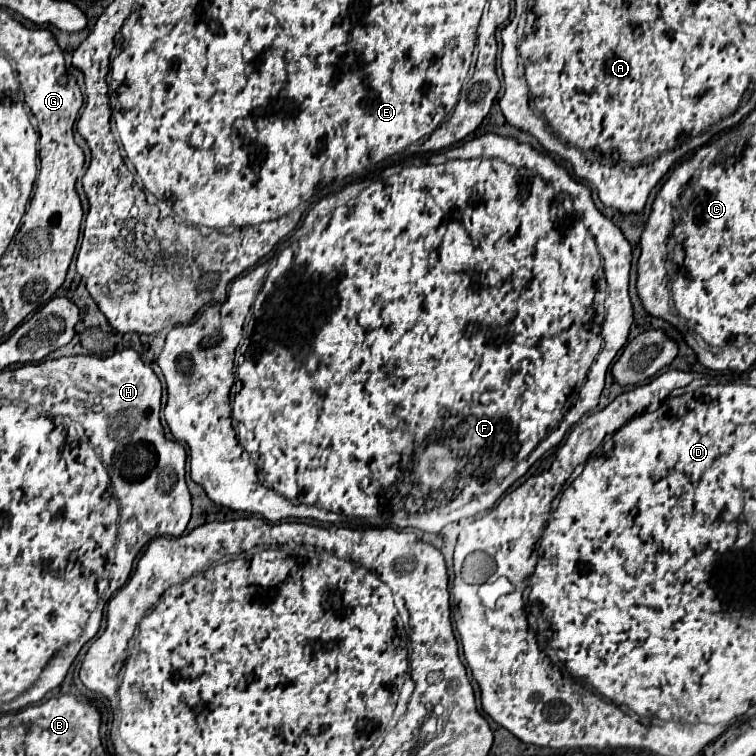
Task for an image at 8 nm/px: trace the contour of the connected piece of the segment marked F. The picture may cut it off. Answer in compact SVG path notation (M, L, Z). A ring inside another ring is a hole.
M490 132L490 133L485 133L485 134L484 134L484 135L482 135L482 136L479 136L479 137L475 137L475 138L474 138L474 139L473 139L473 141L467 141L467 143L465 143L465 145L459 145L459 147L453 147L453 149L447 149L447 151L441 151L441 153L439 153L439 159L445 159L445 161L443 161L443 163L439 163L439 165L419 165L419 167L417 167L417 165L411 165L411 167L403 167L403 169L401 169L401 171L399 171L399 173L397 173L397 175L391 175L391 177L387 177L387 179L377 179L377 181L373 181L373 183L371 183L371 185L369 185L369 183L370 183L370 182L369 182L369 181L367 181L367 180L365 180L365 181L361 181L361 182L355 182L355 183L351 183L351 184L349 184L349 185L347 185L347 186L345 186L345 187L344 187L344 188L343 188L343 189L342 189L342 190L341 190L341 191L340 191L340 192L338 192L338 193L337 193L337 195L333 195L333 197L323 197L323 198L322 198L322 199L320 199L320 200L319 200L319 201L318 201L318 202L317 202L317 203L316 203L316 204L315 204L315 206L314 206L314 207L313 207L313 208L312 208L312 209L311 209L311 210L310 210L310 211L309 211L309 213L308 213L308 215L307 215L307 216L306 216L306 218L305 218L305 220L304 220L304 222L303 222L303 225L301 225L301 227L299 227L299 229L297 229L297 231L295 231L295 233L293 233L293 237L291 237L291 241L289 241L289 245L287 245L287 247L285 247L285 249L281 249L281 253L279 253L279 255L277 255L277 261L275 261L275 265L273 265L273 267L271 267L271 271L269 271L269 273L267 273L267 267L269 267L269 265L267 265L267 263L263 263L263 265L259 265L259 267L255 267L255 269L251 269L251 271L249 271L249 273L245 273L245 275L243 275L243 277L239 277L239 279L235 279L235 281L233 281L233 283L231 283L231 287L229 287L229 293L227 293L227 299L225 299L225 301L223 301L223 303L217 303L217 305L207 305L207 307L205 307L205 309L203 309L203 313L201 313L201 315L199 315L199 317L195 317L195 321L193 321L193 323L191 323L191 325L177 325L177 327L173 327L173 329L171 329L171 331L169 331L169 335L167 335L167 341L165 341L165 347L163 347L163 351L161 351L161 355L159 355L159 361L157 361L157 363L159 363L159 367L161 367L161 371L163 371L163 375L165 375L165 383L167 383L167 395L169 395L169 397L167 397L167 405L165 405L165 421L167 421L167 425L169 425L169 429L171 429L171 433L173 433L173 437L175 437L175 439L177 439L177 441L185 441L185 443L187 443L187 445L189 445L189 451L191 451L191 469L189 469L189 471L191 471L191 479L193 479L193 481L195 481L195 483L199 483L199 485L201 485L201 487L203 487L203 489L205 489L205 493L207 493L207 495L209 495L209 499L211 499L211 501L215 501L215 503L217 503L217 505L223 505L223 507L229 507L229 509L235 509L235 511L249 511L249 513L255 513L255 515L261 515L261 517L265 517L265 519L267 519L267 521L279 521L279 519L285 519L285 517L299 517L299 519L317 519L317 511L321 511L321 509L327 509L327 511L331 511L331 513L343 513L343 515L351 515L351 517L377 517L377 515L379 515L379 517L383 517L383 521L387 521L387 523L389 523L389 525L397 525L397 527L415 527L415 529L421 529L421 531L429 531L429 533L439 533L439 531L441 531L441 529L443 529L443 527L445 527L445 525L447 525L447 523L453 523L453 521L459 521L459 519L465 519L465 517L473 517L473 515L475 515L475 513L481 513L481 511L487 511L487 509L491 509L491 507L493 507L493 503L495 503L495 501L497 501L497 499L499 499L499 497L501 497L501 495L503 495L503 493L505 493L505 491L507 491L507 489L509 489L509 487L511 487L511 485L513 485L513 483L515 483L515 481L517 481L517 479L519 479L519 477L521 477L521 475L525 475L525 471L527 471L527 469L529 469L529 467L531 467L531 465L533 465L533 463L535 463L535 461L537 461L537 460L539 460L539 459L540 459L540 458L541 458L541 457L542 457L542 456L543 456L543 455L544 455L544 454L545 454L545 453L546 453L546 452L548 452L548 451L549 451L549 450L551 450L551 449L555 449L555 448L556 448L556 447L557 447L557 446L558 446L558 445L559 445L559 443L561 443L561 439L563 439L563 437L565 437L565 433L567 433L567 429L569 429L569 427L573 427L573 425L575 425L575 423L577 423L577 421L579 421L579 419L581 419L581 417L583 417L583 415L585 415L585 413L587 413L587 411L591 411L591 409L595 409L595 407L597 407L597 405L599 405L599 395L601 395L601 391L603 391L603 387L605 387L605 375L607 375L607 369L609 369L609 365L611 365L611 361L613 361L613 359L615 359L615 355L617 355L617 351L619 351L619 349L621 349L621 347L623 347L623 345L625 345L625 343L627 343L627 335L629 335L629 329L631 329L631 325L633 325L633 305L631 305L631 297L629 297L629 271L631 271L631 245L629 245L629 241L627 241L627 239L625 239L625 237L623 237L623 233L621 233L621 229L619 229L619 227L615 227L615 225L613 225L613 223L611 223L611 221L609 221L609 219L607 219L607 217L603 217L603 215L601 215L601 213L599 213L599 211L597 211L597 207L595 207L595 205L593 205L593 199L591 199L591 191L589 191L589 187L585 187L585 185L583 185L583 183L579 183L579 181L575 181L575 179L573 179L573 177L571 177L571 175L569 175L569 173L567 173L567 171L565 171L565 169L563 169L563 167L561 167L561 165L557 165L557 163L555 163L555 161L553 161L553 159L552 159L552 158L551 158L551 157L549 157L549 156L547 156L547 155L546 155L546 154L543 154L543 153L541 153L541 152L539 152L539 151L535 151L535 149L533 149L533 147L531 147L531 145L521 145L521 143L517 143L517 141L513 141L513 139L512 139L512 138L508 138L508 137L504 137L504 136L500 136L500 135L498 135L498 134L495 134L495 133L491 133L491 132ZM571 199L573 199L573 207L575 207L575 209L577 209L577 211L579 211L579 213L581 213L581 217L583 217L583 219L585 219L585 223L591 223L591 225L589 225L589 228L588 228L588 227L587 227L587 225L585 225L585 224L584 224L584 222L583 222L583 219L581 219L581 217L579 217L579 215L577 215L577 213L575 213L575 209L573 209L573 207L571 207ZM251 303L253 303L253 311L255 311L255 319L247 319L247 321L249 321L249 323L245 323L245 321L246 321L246 317L247 317L247 316L248 316L248 315L249 315L249 309L251 309ZM443 419L449 419L449 425L445 425L445 423L441 423L441 421L443 421ZM517 455L519 455L519 461L521 461L521 459L525 459L525 457L527 457L527 459L528 459L528 461L527 461L527 465L525 465L525 461L523 461L523 465L519 465L519 469L513 469L513 467L515 467L515 457L517 457ZM459 473L461 473L461 477L465 477L465 479L463 479L463 481L465 481L465 487L464 487L464 488L463 488L463 489L459 489L459 493L457 493L457 487L459 487L459 479L457 479L457 475L459 475ZM441 483L447 483L447 485L445 485L445 487L447 487L447 489L445 489L445 493L457 493L457 495L455 495L455 497L443 497L443 501L439 501L439 485L441 485ZM287 497L289 497L289 499L291 499L291 501L307 501L307 505L313 505L313 507L315 507L315 509L307 509L307 505L299 505L299 503L297 503L297 505L295 505L295 503L291 503L291 501L289 501L289 499L287 499Z

